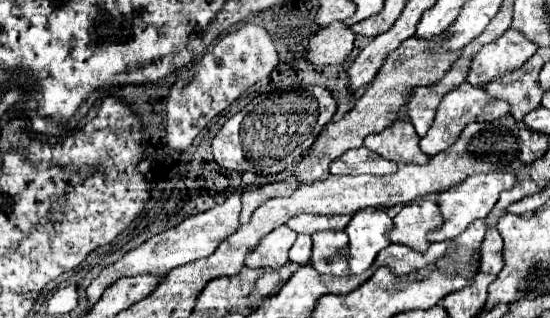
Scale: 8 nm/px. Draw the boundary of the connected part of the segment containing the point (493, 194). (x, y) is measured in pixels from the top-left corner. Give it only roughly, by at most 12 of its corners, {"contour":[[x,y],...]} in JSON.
{"contour":[[482,173],[436,195],[442,227],[428,241],[456,239],[484,219],[512,173]]}

